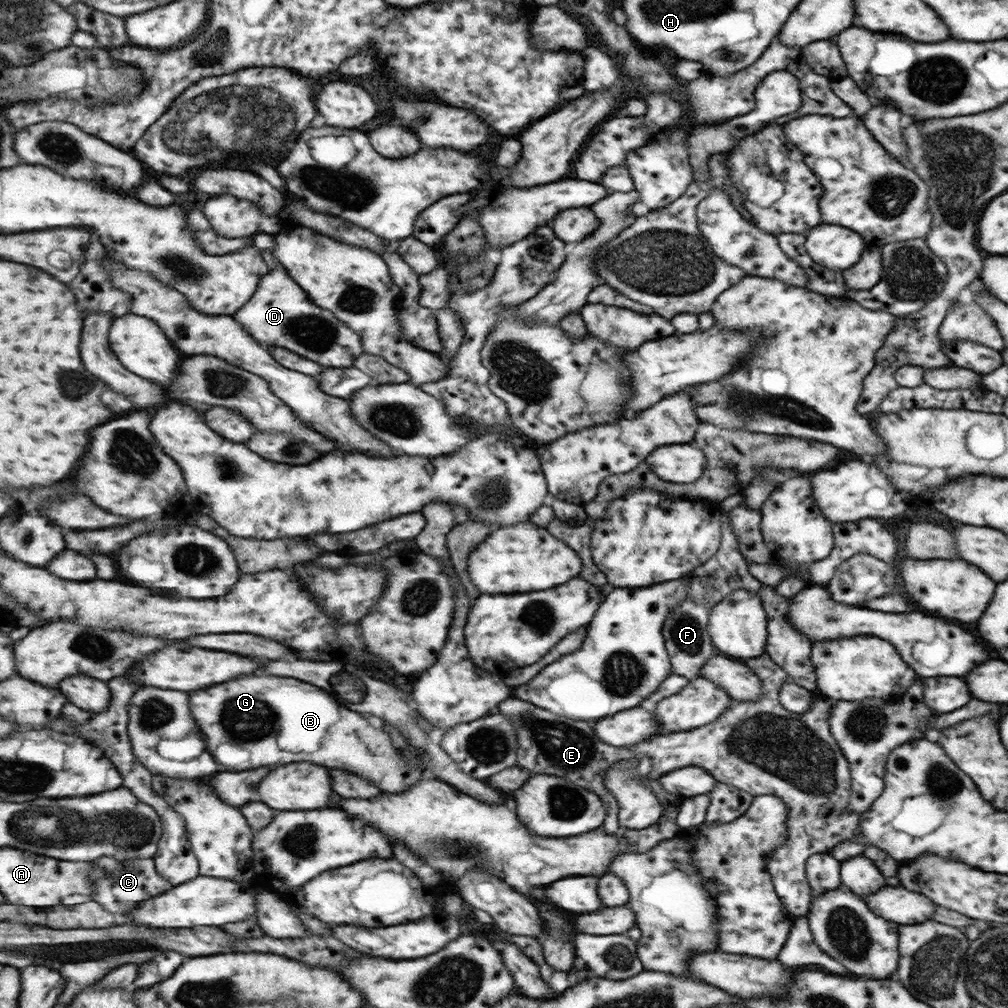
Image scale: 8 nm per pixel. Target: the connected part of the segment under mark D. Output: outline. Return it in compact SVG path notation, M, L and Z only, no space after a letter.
M276 266L258 283L257 292L234 317L262 345L281 347L309 360L319 360L325 367L349 368L363 354L363 337L325 308L316 305L309 293L297 284L283 266Z

